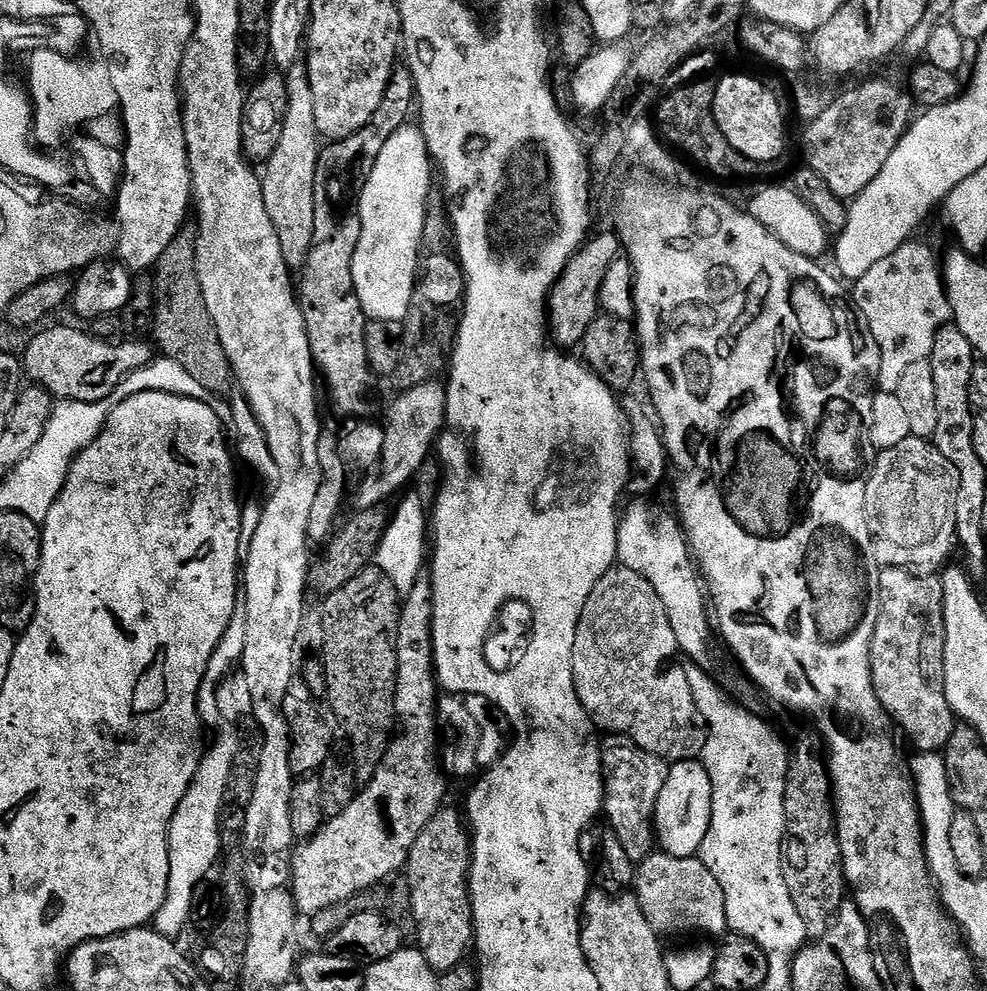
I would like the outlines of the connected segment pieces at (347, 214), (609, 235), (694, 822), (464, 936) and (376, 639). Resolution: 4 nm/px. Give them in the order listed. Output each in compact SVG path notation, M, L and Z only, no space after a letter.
M406 66L393 68L386 94L382 94L382 103L374 118L370 118L362 130L350 134L350 138L325 143L320 149L314 194L314 242L310 246L308 261L298 276L298 299L304 312L313 365L323 379L324 376L328 379L332 387L328 396L340 418L373 415L374 373L368 366L364 341L369 319L360 308L352 273L354 250L362 230L360 209L356 205L358 193L370 178L382 146L390 142L390 134L409 123L408 115L411 112L413 115L415 100L416 83L412 80L412 71Z
M608 230L601 236L595 236L593 235L572 255L566 270L562 270L548 296L546 328L551 339L564 350L572 350L575 344L577 347L583 341L586 326L590 326L590 322L594 322L594 318L600 312L602 278L606 276L610 262L617 260L622 252L620 237L615 231Z
M699 759L675 761L668 769L666 786L662 786L656 803L654 827L659 847L674 858L696 856L706 838L706 830L710 830L711 813L710 774L706 774L703 763Z
M449 806L441 807L435 818L418 834L418 842L408 855L406 881L417 923L415 943L438 974L465 963L474 944L472 903L468 893L468 867L472 861L472 841L466 820Z
M369 566L363 568L354 578L350 578L350 582L346 582L346 586L342 586L338 590L327 593L323 597L324 605L320 608L320 656L324 659L322 663L322 684L326 689L328 687L328 704L332 707L330 716L333 721L344 731L346 739L352 743L352 756L350 755L350 763L356 770L357 785L363 786L372 781L372 775L378 770L378 766L382 762L382 758L386 754L388 745L394 736L394 729L398 724L396 715L396 671L398 670L398 654L396 653L396 639L398 638L398 622L400 621L400 605L402 603L402 593L394 586L394 582L390 582L390 578L386 578L386 574L382 569Z

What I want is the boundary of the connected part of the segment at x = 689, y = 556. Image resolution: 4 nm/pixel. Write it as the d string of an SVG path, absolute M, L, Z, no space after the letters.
M630 505L628 513L625 516L623 513L618 520L616 559L623 567L634 570L634 574L642 574L642 578L654 586L662 606L668 611L677 649L683 655L685 652L689 656L687 659L703 672L715 673L716 652L712 649L712 632L708 629L710 608L706 603L706 588L679 519L672 515L656 520L656 512L650 505Z

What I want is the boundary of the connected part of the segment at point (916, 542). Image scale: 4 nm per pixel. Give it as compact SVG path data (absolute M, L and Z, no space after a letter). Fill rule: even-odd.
M911 435L875 457L866 482L866 526L870 526L872 556L881 569L904 568L922 576L939 573L949 563L948 555L957 547L954 502L960 479L956 467L936 449L931 439Z

